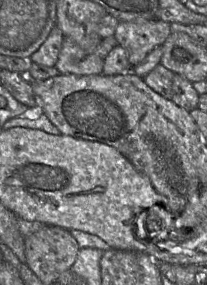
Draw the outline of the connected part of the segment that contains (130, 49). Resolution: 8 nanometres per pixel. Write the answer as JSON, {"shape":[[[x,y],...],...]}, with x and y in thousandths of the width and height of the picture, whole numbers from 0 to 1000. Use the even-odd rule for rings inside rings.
{"shape":[[[657,67],[575,77],[551,126],[609,175],[638,239],[686,218],[744,168],[783,161],[826,116],[826,84],[812,77]]]}

